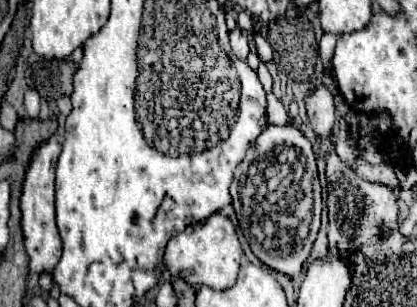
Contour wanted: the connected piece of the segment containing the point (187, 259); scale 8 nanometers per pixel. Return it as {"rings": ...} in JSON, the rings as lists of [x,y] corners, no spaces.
{"rings":[[[216,212],[204,222],[188,226],[184,232],[170,238],[166,246],[164,264],[170,270],[170,274],[180,276],[192,286],[206,284],[214,290],[228,290],[236,282],[240,258],[242,258],[242,248],[234,224],[226,216]]]}

